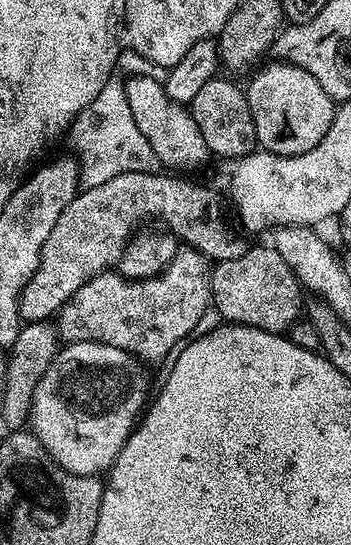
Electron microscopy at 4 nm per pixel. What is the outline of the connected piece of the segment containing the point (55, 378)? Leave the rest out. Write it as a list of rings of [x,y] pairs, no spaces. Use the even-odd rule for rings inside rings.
[[[94,340],[69,342],[58,351],[33,391],[28,427],[60,468],[71,474],[100,477],[113,467],[147,404],[145,395],[151,389],[151,380],[141,368],[142,361],[129,352]]]

